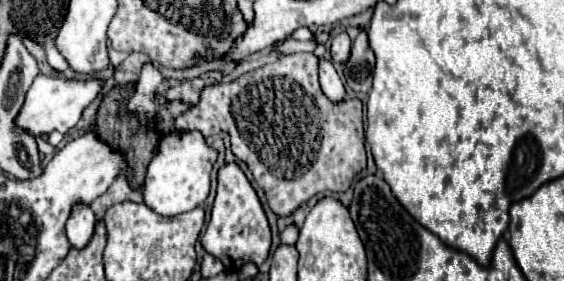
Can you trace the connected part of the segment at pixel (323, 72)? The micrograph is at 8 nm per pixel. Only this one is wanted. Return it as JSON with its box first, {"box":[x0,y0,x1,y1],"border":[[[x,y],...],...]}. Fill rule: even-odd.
{"box":[319,58,345,102],"border":[[[325,58],[319,60],[319,78],[321,78],[323,92],[331,102],[341,102],[345,98],[345,86],[343,86],[341,78],[337,76],[333,64]]]}

